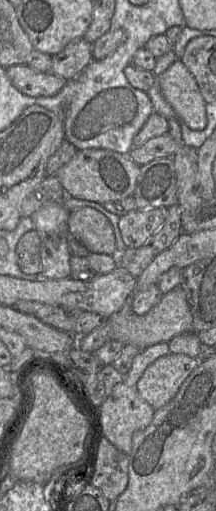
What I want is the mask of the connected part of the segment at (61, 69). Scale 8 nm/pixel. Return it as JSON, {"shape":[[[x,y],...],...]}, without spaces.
{"shape":[[[82,37],[52,56],[51,72],[68,81],[77,77],[92,60],[92,44]]]}

